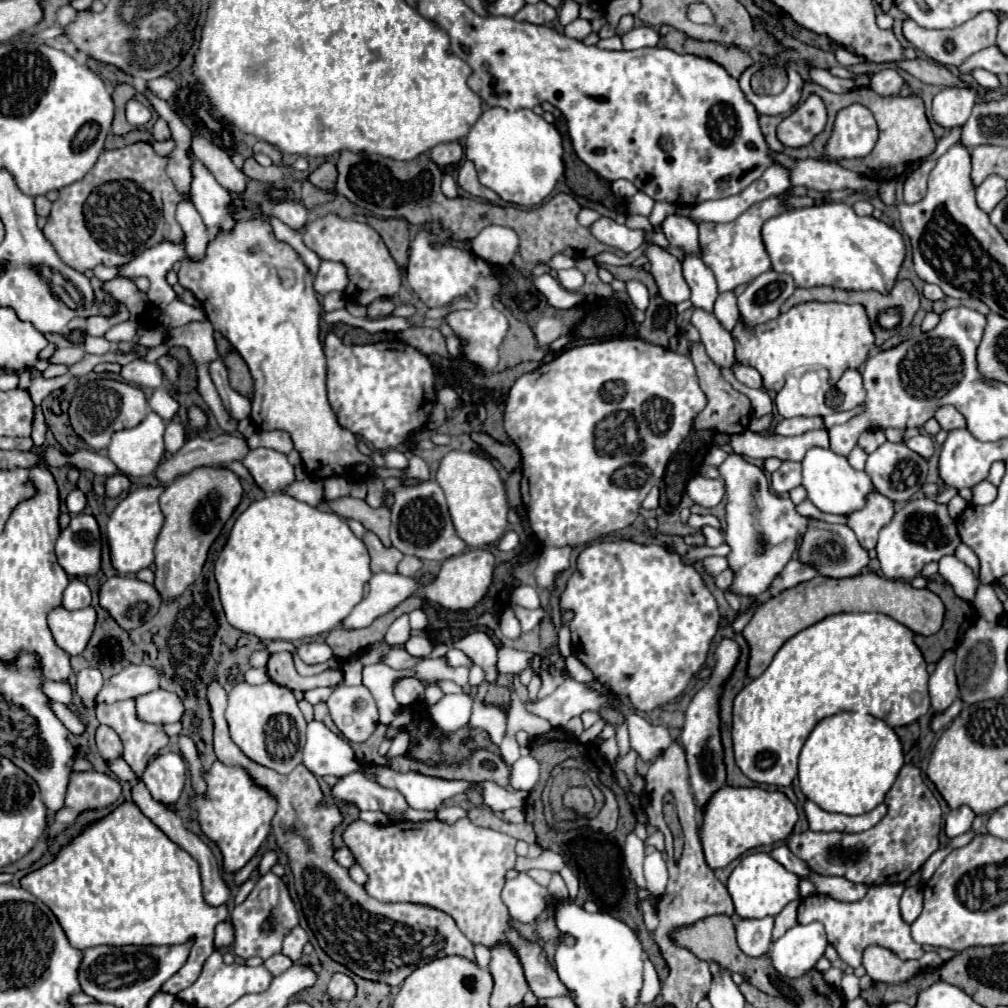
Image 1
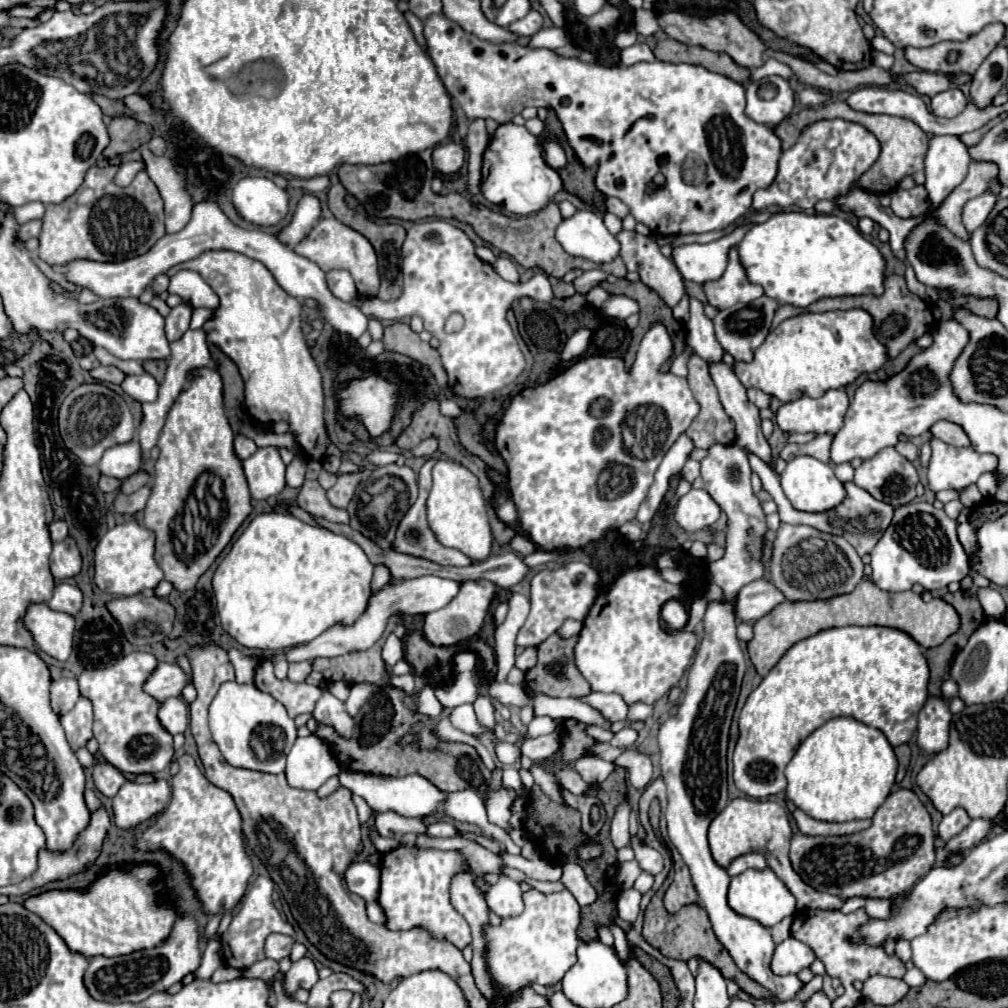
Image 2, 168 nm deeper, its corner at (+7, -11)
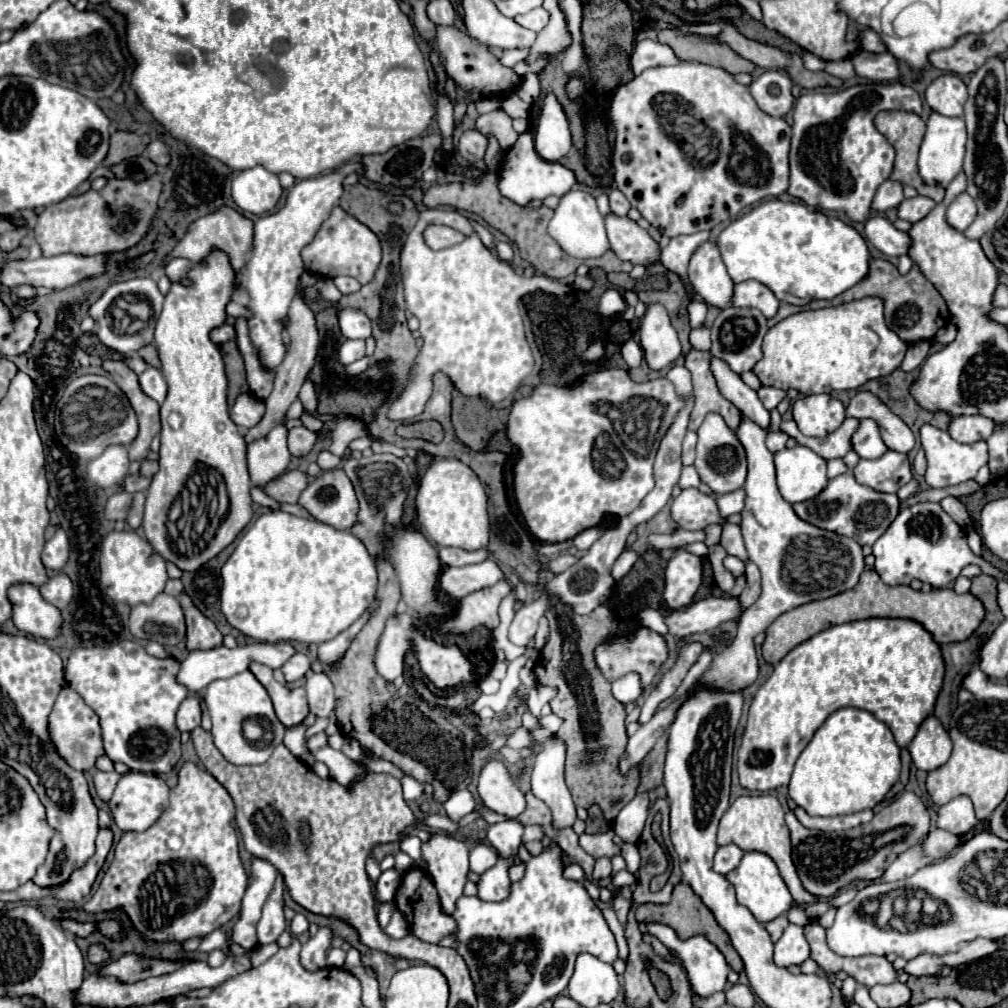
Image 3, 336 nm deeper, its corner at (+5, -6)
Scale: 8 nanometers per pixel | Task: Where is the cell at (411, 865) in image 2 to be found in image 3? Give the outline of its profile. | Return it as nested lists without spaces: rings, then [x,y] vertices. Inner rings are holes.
[[[413,867],[403,875],[395,895],[407,899],[411,915],[405,915],[405,919],[411,933],[421,941],[439,943],[443,937],[455,933],[455,919],[443,913],[435,883],[421,867]]]

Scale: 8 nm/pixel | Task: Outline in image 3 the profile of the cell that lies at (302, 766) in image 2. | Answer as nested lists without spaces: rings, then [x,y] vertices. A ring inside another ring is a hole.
[[[295,725],[295,727],[287,729],[283,743],[303,763],[307,763],[307,765],[313,765],[315,763],[315,757],[313,757],[313,753],[307,747],[307,737],[305,737],[305,727],[303,725]]]

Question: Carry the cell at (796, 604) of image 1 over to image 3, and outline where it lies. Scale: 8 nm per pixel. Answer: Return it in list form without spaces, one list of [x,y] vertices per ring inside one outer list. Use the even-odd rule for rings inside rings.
[[[863,571],[857,587],[853,587],[851,591],[839,593],[823,601],[811,601],[807,605],[799,605],[799,609],[791,609],[779,615],[765,631],[765,641],[761,645],[763,659],[769,665],[775,665],[793,647],[807,641],[815,633],[831,625],[849,623],[857,619],[869,619],[869,617],[911,619],[911,621],[921,623],[933,635],[937,643],[953,643],[953,641],[967,639],[979,627],[981,617],[983,617],[983,605],[971,593],[957,595],[953,589],[933,589],[929,593],[923,593],[923,591],[913,591],[909,585],[889,587],[889,585],[883,585],[883,581],[879,579],[875,571]]]

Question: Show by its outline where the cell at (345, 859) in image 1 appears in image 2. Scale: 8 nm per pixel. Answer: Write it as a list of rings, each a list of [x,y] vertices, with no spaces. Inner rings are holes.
[[[355,862],[345,872],[347,886],[353,894],[361,896],[365,902],[377,902],[379,898],[379,870],[369,862]]]

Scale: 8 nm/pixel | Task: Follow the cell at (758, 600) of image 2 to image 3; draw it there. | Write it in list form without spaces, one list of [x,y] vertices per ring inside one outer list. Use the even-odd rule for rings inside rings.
[[[705,597],[691,603],[685,611],[661,611],[665,623],[669,625],[671,635],[693,635],[701,631],[713,631],[725,621],[733,621],[741,617],[739,597]]]

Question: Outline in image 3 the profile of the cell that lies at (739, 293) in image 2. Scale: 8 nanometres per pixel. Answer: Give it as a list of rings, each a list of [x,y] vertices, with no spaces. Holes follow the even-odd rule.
[[[743,281],[743,283],[735,283],[735,297],[731,297],[731,305],[733,307],[757,307],[769,319],[777,313],[779,299],[763,283]]]

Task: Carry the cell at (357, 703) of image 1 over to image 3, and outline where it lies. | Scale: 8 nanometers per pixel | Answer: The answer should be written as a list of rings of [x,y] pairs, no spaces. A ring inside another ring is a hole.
[[[313,673],[305,683],[313,715],[329,715],[335,709],[335,689],[325,673]]]

